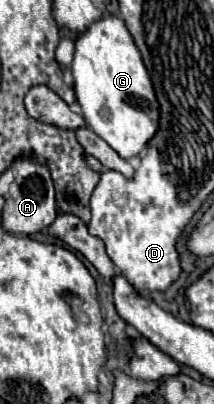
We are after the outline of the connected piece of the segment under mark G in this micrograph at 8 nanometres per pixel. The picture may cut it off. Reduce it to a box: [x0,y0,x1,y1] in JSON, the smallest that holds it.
[71,17,159,159]

